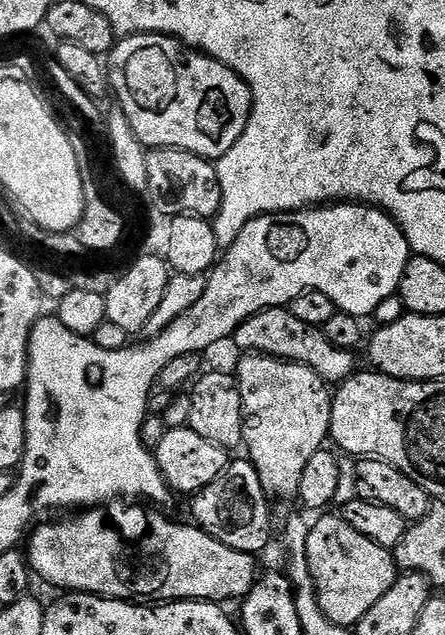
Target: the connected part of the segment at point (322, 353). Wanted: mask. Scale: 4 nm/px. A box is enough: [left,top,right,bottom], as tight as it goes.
[231,307,358,385]

